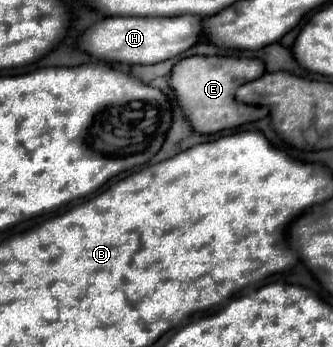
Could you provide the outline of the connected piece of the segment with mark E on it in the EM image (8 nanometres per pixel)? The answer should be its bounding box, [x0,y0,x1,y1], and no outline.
[170,55,268,133]

